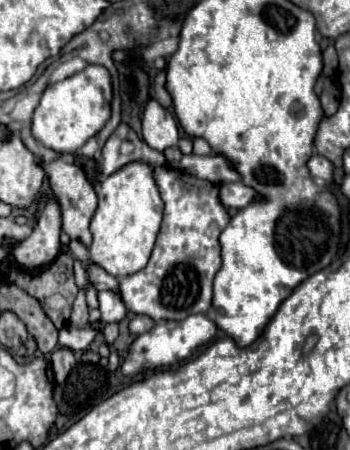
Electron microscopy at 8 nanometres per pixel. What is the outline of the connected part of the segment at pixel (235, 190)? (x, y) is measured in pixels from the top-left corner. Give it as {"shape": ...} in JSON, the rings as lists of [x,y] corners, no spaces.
{"shape":[[[241,181],[219,185],[219,201],[223,201],[223,207],[227,209],[243,209],[247,207],[255,197],[255,191],[251,187],[245,187]]]}

